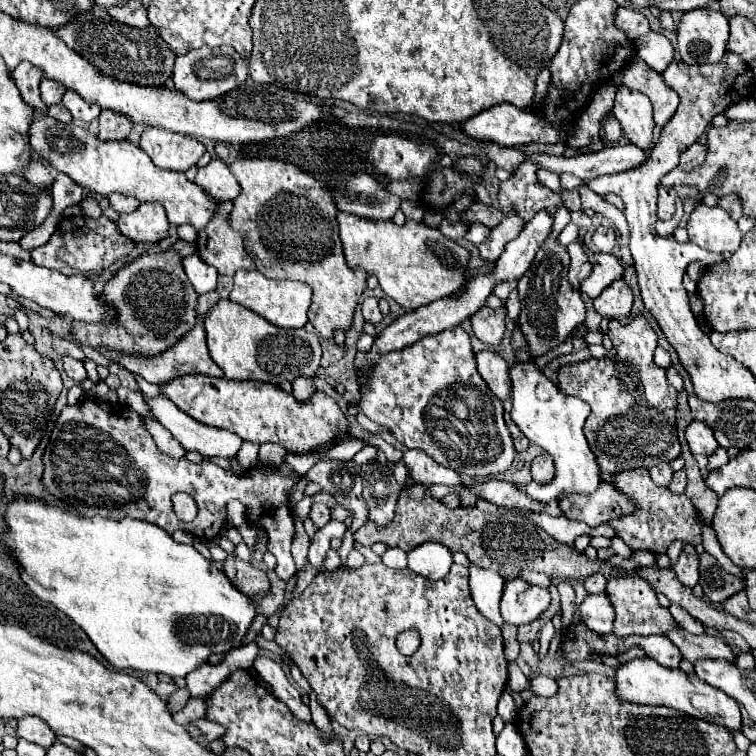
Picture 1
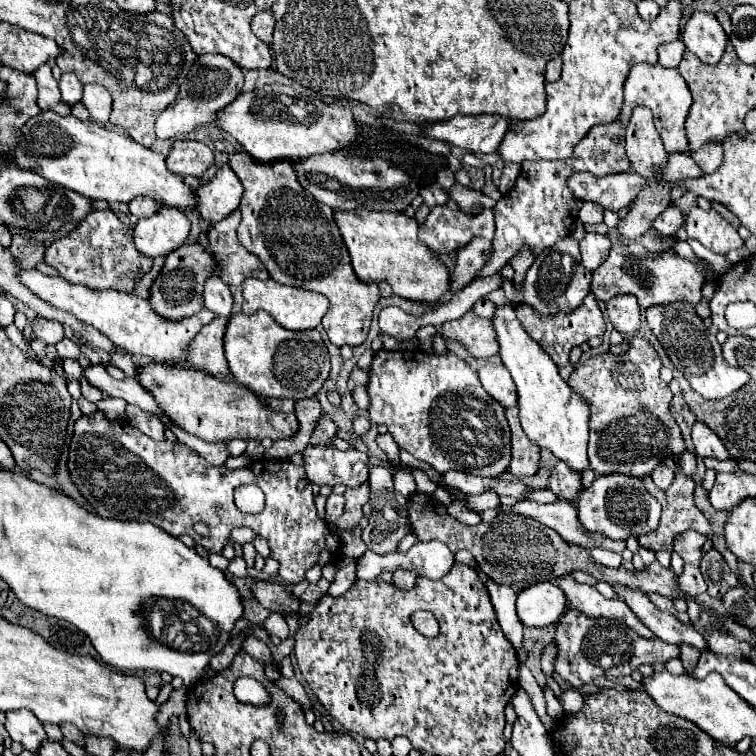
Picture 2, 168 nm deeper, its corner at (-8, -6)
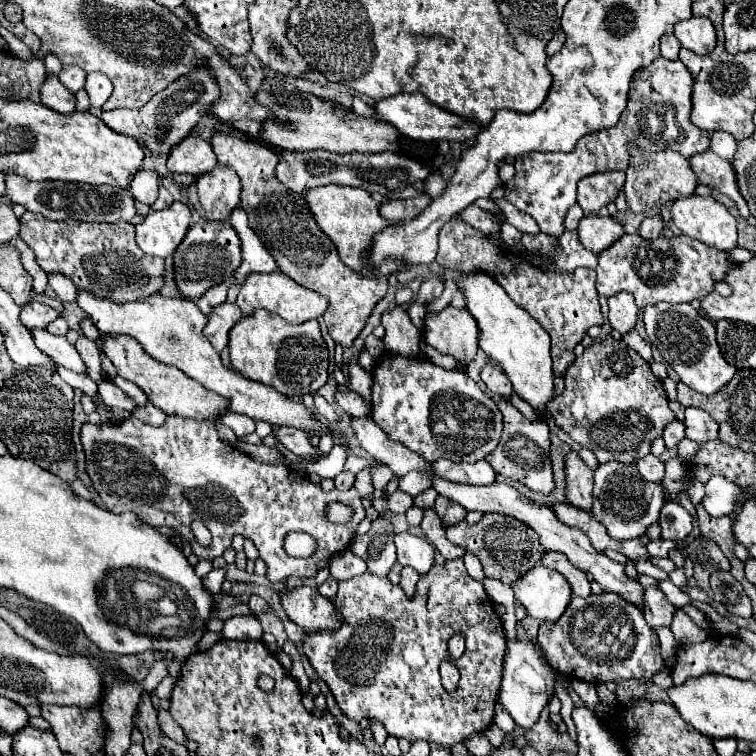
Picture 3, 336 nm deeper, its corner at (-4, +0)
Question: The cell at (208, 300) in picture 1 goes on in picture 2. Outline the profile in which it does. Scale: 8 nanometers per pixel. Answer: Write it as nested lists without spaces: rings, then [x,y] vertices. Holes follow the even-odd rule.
[[[21,270],[21,280],[27,288],[31,288],[41,300],[47,300],[49,304],[67,310],[75,314],[81,322],[93,326],[101,334],[105,334],[115,348],[131,354],[131,356],[147,356],[155,362],[161,364],[171,364],[171,366],[187,366],[185,354],[189,352],[189,342],[195,338],[195,334],[209,324],[215,314],[207,308],[203,308],[199,314],[183,318],[183,320],[169,320],[159,316],[149,300],[143,300],[135,294],[125,294],[125,292],[95,292],[87,286],[81,284],[71,284],[63,280],[61,276],[45,276],[39,270]]]

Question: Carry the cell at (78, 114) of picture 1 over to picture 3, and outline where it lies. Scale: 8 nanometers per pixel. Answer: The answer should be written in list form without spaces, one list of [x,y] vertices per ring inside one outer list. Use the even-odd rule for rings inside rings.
[[[91,72],[91,74],[87,74],[85,90],[89,94],[91,106],[93,108],[101,108],[111,96],[111,80],[101,72]]]

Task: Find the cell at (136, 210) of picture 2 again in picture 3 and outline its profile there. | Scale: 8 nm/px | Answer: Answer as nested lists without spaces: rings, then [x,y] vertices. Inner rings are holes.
[[[139,170],[131,182],[131,194],[139,204],[153,204],[157,200],[159,174],[153,170]]]

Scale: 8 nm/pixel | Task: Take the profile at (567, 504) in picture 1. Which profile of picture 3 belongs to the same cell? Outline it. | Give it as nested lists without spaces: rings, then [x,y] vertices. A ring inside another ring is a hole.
[[[607,462],[601,464],[595,470],[595,488],[593,488],[593,506],[591,506],[591,516],[595,520],[599,520],[605,528],[607,534],[615,540],[631,540],[631,538],[639,538],[645,534],[647,526],[659,520],[659,512],[663,508],[663,496],[665,496],[665,486],[663,484],[655,484],[655,482],[647,482],[641,478],[641,474],[635,470],[635,464],[621,464],[621,462]]]

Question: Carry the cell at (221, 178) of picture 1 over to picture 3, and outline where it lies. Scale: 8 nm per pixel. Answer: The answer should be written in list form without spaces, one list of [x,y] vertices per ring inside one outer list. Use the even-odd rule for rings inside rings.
[[[215,166],[211,172],[199,176],[187,194],[189,204],[205,220],[227,220],[239,204],[241,184],[231,168]]]

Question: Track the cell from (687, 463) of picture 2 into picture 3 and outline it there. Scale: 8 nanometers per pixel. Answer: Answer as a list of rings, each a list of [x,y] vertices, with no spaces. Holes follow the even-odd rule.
[[[679,420],[671,422],[671,424],[665,428],[665,432],[663,432],[663,440],[665,440],[667,448],[669,448],[669,450],[675,450],[675,452],[677,452],[677,446],[679,446],[679,442],[681,442],[683,438],[685,438],[685,426],[683,426],[683,422],[679,422]]]

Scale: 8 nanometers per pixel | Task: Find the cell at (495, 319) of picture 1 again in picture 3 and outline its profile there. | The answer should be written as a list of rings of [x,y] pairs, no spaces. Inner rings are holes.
[[[453,306],[441,312],[427,312],[423,334],[429,346],[441,354],[451,354],[457,362],[469,362],[479,348],[479,328],[467,310]]]

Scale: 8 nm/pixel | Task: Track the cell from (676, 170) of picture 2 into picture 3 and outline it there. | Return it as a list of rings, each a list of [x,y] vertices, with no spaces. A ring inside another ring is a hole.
[[[703,152],[703,154],[691,156],[689,162],[691,162],[691,170],[695,172],[695,176],[699,178],[701,184],[715,186],[719,192],[723,192],[725,196],[729,196],[737,204],[741,218],[745,218],[745,220],[749,218],[747,202],[743,200],[743,196],[737,190],[733,166],[729,160],[723,160],[711,152]]]

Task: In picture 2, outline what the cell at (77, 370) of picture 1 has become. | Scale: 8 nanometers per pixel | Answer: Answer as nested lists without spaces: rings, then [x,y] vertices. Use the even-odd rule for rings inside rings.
[[[67,336],[61,342],[57,342],[57,350],[59,350],[61,356],[69,356],[69,358],[77,358],[79,356],[79,346]]]

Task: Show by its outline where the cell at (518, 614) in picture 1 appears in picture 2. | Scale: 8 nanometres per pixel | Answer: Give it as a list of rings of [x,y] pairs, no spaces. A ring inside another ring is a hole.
[[[545,580],[533,584],[519,592],[517,596],[517,614],[525,626],[549,626],[563,616],[567,606],[565,592],[557,586],[555,580]]]

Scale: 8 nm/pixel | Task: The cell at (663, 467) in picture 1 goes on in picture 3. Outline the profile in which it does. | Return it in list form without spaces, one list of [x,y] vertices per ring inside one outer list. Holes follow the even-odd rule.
[[[653,454],[641,458],[637,462],[637,470],[649,482],[661,482],[663,476],[665,476],[665,464],[659,458],[655,458]]]

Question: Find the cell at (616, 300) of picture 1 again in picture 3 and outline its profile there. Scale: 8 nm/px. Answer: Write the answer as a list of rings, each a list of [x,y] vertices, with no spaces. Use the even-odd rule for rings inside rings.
[[[619,292],[609,298],[609,322],[621,334],[633,330],[637,322],[637,306],[629,292]]]

